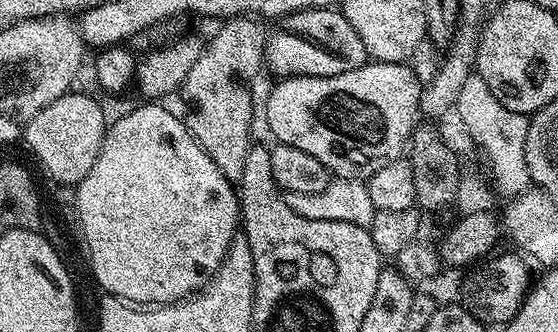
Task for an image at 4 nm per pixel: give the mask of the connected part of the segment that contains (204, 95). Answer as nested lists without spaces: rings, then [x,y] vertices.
[[[232,16],[224,19],[223,24],[215,32],[215,37],[203,45],[203,53],[193,62],[189,74],[185,74],[185,82],[181,89],[181,97],[187,103],[185,123],[193,138],[203,147],[205,154],[217,162],[221,174],[232,182],[242,177],[242,171],[249,165],[247,151],[251,148],[251,92],[247,87],[255,80],[255,75],[265,68],[265,49],[269,39],[263,33],[264,25],[250,16]]]

